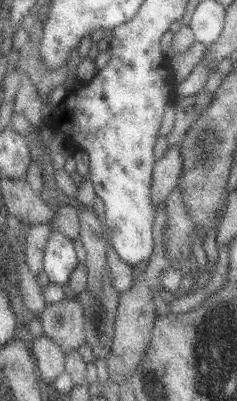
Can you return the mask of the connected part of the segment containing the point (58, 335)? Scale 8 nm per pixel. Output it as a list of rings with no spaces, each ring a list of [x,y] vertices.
[[[65,298],[58,303],[47,304],[35,315],[42,325],[42,335],[57,342],[63,355],[84,344],[83,309],[75,299]]]

